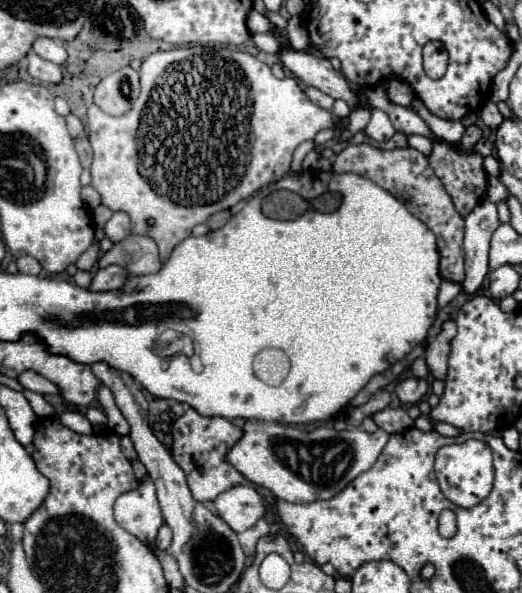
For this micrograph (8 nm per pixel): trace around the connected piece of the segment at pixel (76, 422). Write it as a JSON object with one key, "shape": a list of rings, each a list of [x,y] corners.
{"shape":[[[67,411],[61,415],[61,423],[65,427],[69,427],[71,431],[77,431],[81,435],[91,435],[93,433],[93,425],[87,421],[85,415],[77,413],[77,411]]]}

